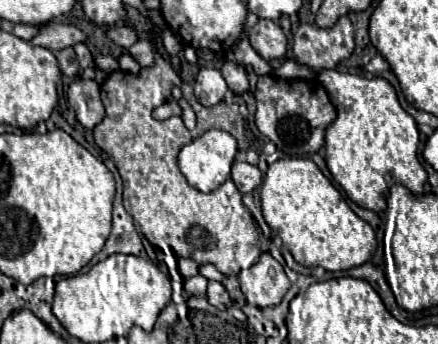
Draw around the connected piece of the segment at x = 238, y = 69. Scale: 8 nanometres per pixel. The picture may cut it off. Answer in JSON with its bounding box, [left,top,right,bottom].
[221,60,249,94]

